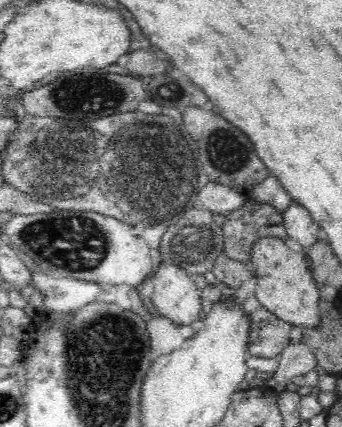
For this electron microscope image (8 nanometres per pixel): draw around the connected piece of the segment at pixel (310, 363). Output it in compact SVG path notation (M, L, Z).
M292 340L277 360L278 368L269 381L277 390L283 389L294 377L318 369L316 355L302 341Z

